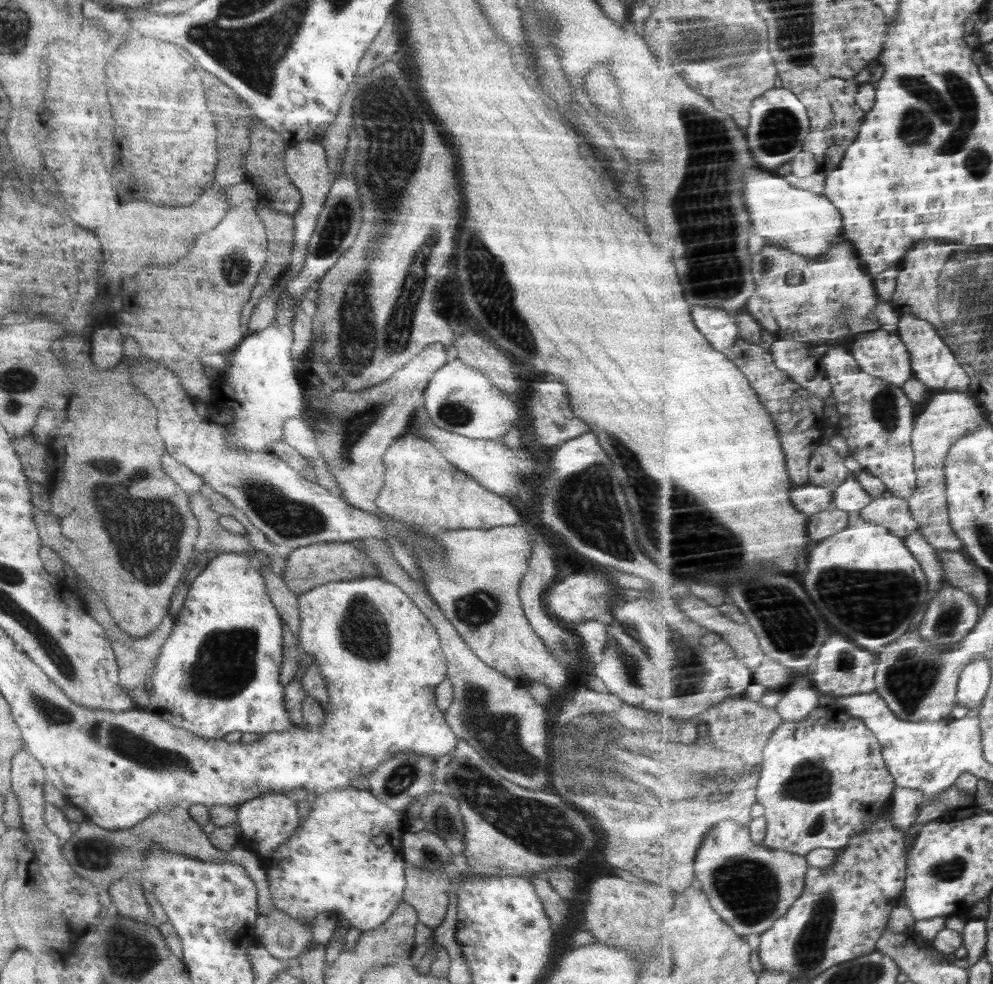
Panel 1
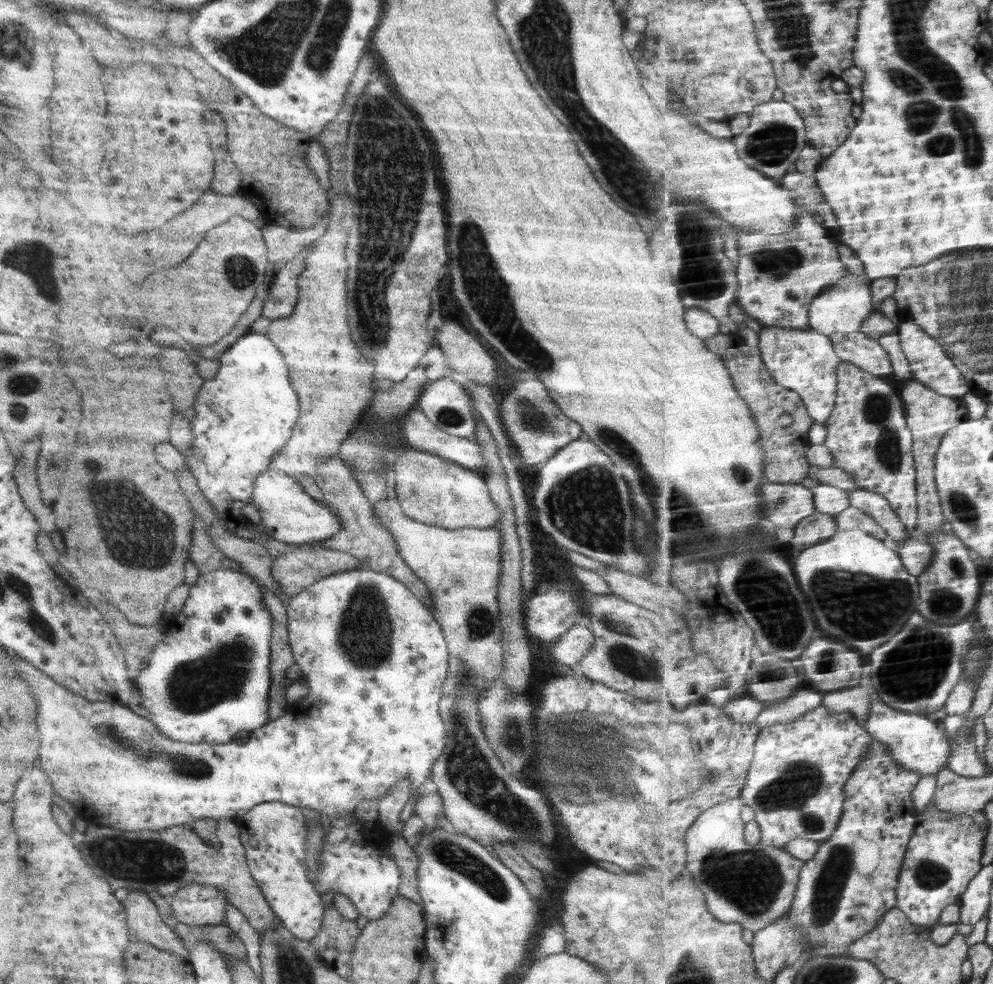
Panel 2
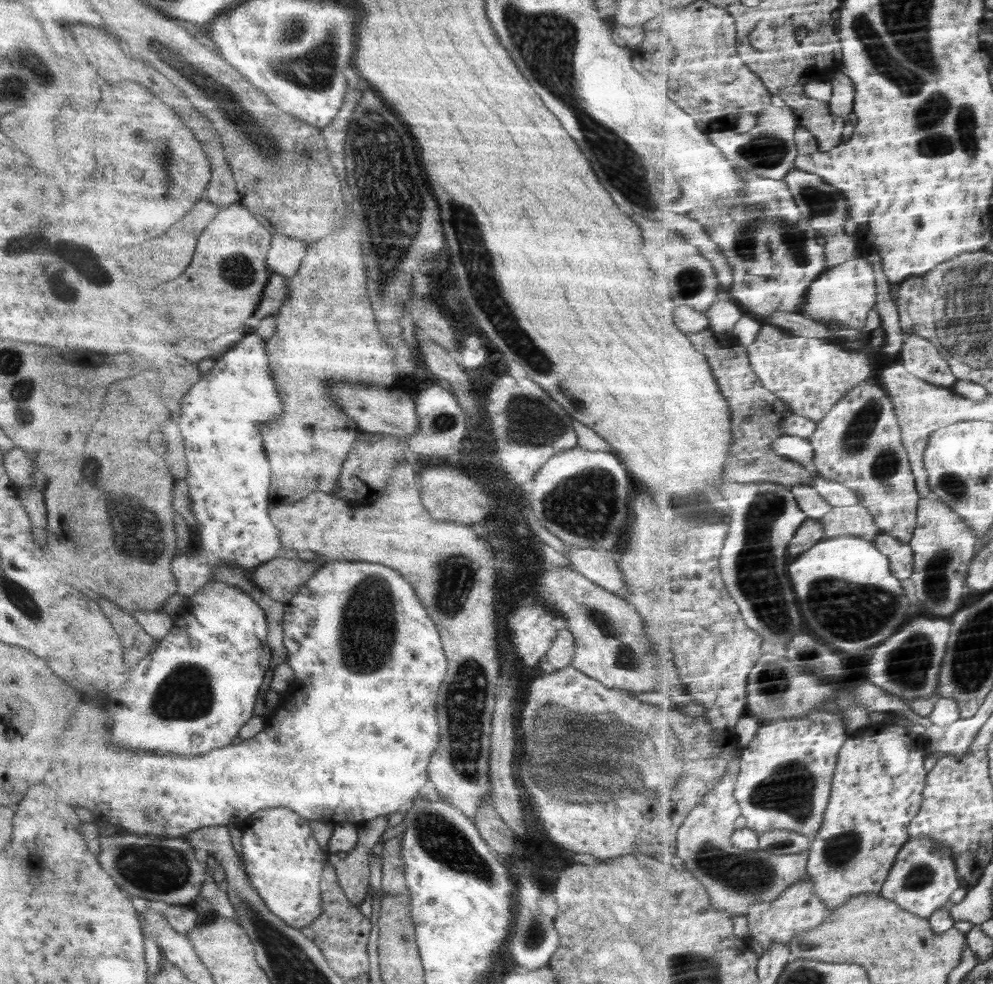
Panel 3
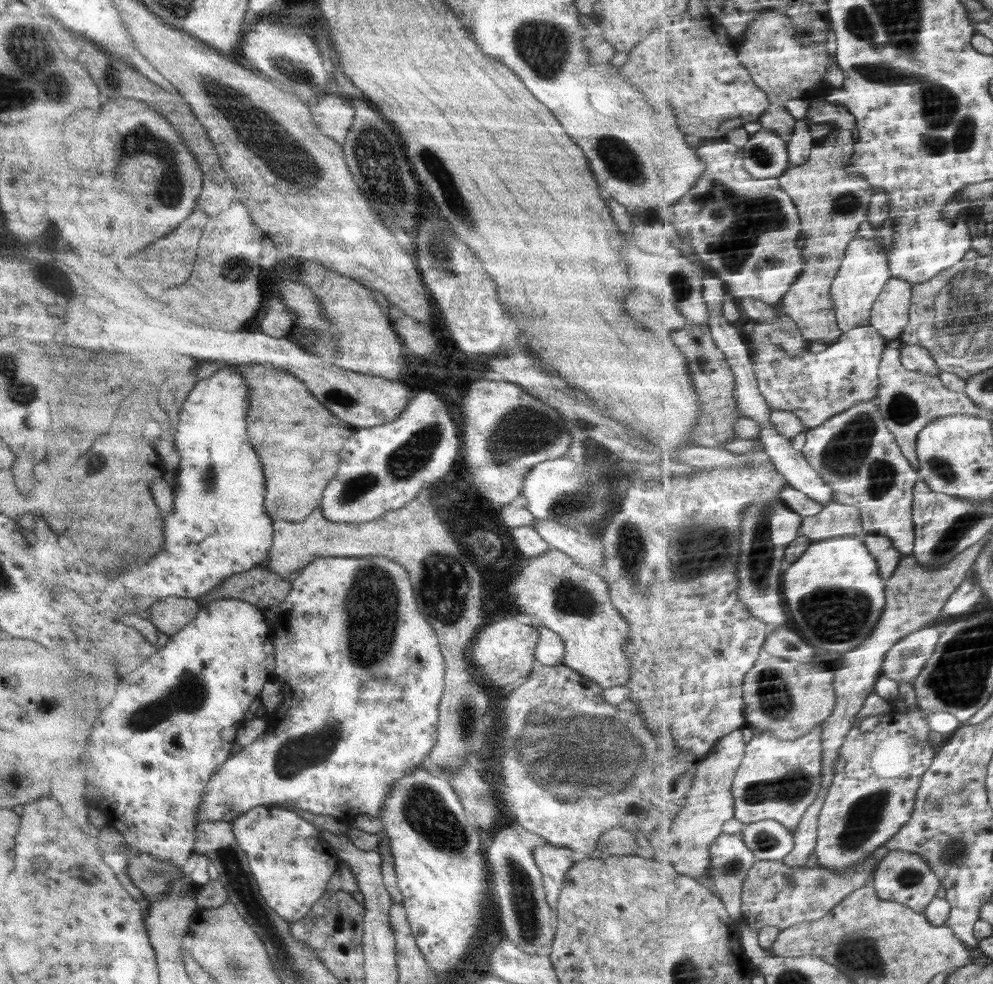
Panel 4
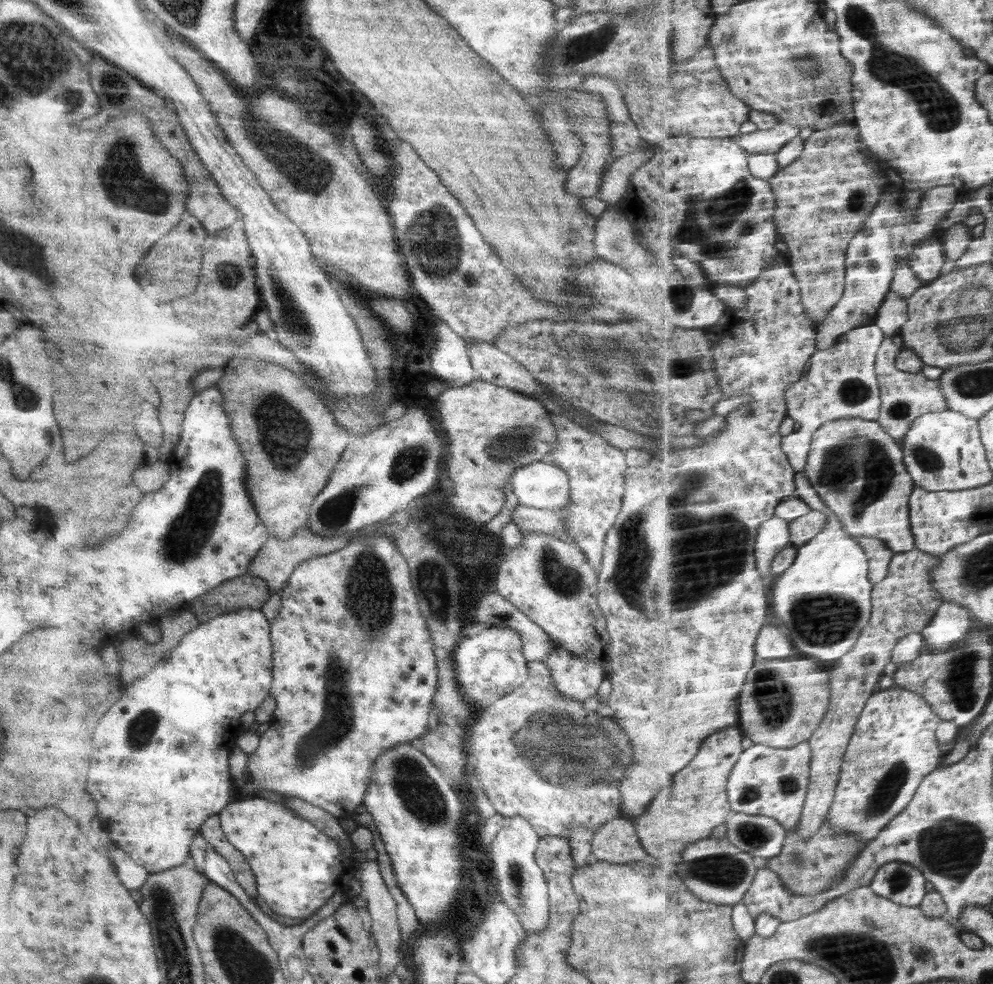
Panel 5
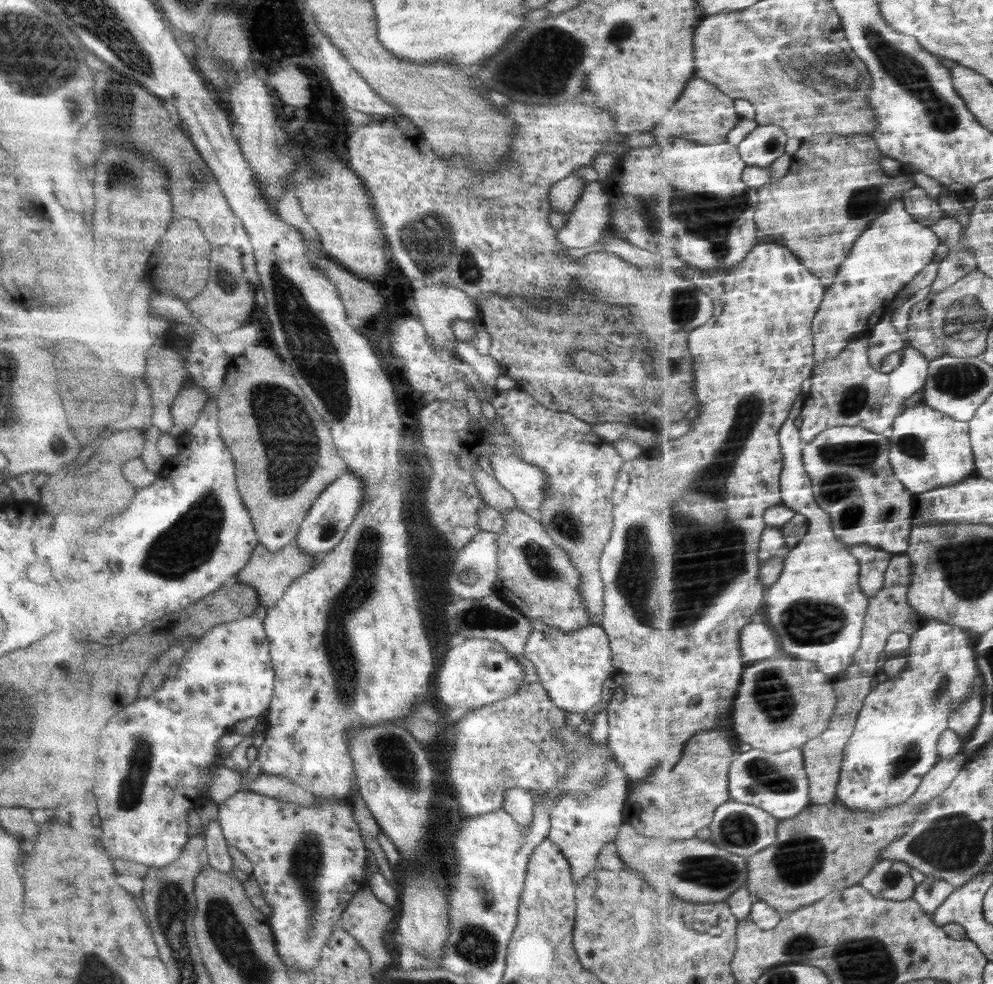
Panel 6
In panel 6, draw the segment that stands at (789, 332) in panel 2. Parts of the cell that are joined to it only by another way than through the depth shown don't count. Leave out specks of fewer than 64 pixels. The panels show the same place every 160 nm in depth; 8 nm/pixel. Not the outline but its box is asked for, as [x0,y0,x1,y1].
[799,331,930,444]

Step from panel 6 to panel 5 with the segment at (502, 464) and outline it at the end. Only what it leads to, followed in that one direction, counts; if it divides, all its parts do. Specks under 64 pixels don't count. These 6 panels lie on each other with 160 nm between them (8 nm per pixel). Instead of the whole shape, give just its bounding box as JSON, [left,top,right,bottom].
[510,461,570,511]

